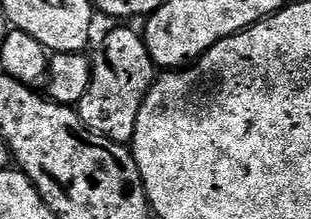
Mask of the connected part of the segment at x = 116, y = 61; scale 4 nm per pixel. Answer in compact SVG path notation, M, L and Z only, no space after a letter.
M117 28L107 33L97 48L97 57L92 57L89 85L79 102L82 122L111 142L128 145L135 134L139 110L154 79L155 65L151 54L147 54L145 37L140 31Z

